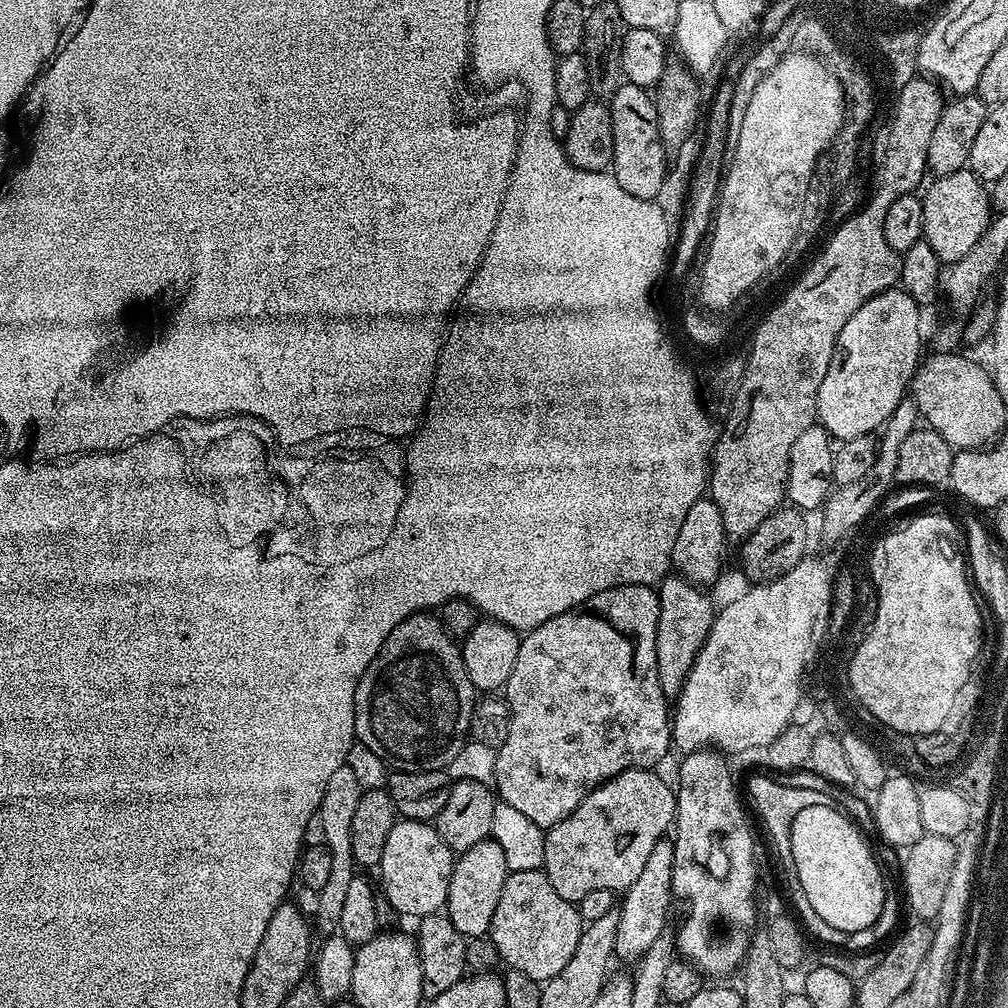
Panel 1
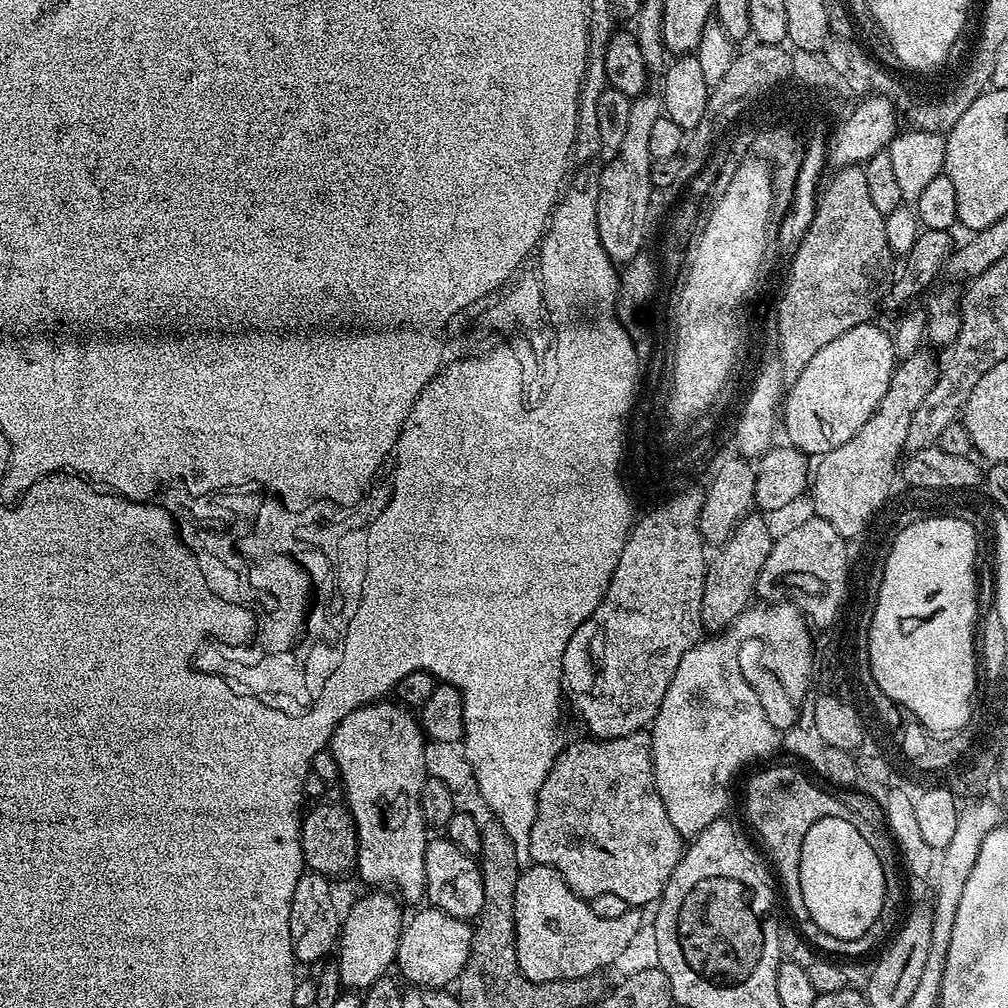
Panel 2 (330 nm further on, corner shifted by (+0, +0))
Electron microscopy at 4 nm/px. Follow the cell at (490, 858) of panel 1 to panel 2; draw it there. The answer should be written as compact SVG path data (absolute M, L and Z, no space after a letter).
M424 906L405 923L396 951L395 967L400 968L407 983L421 988L447 989L451 982L459 981L460 971L466 966L472 945L473 925L446 914L440 908Z

